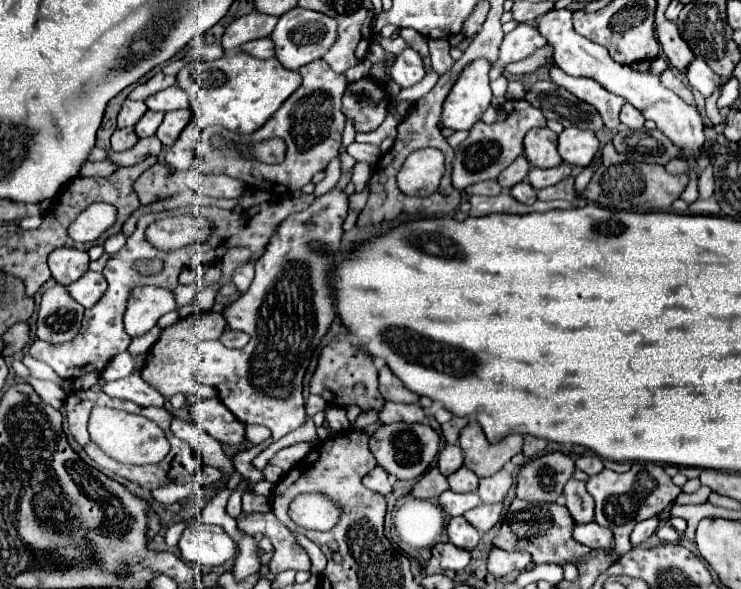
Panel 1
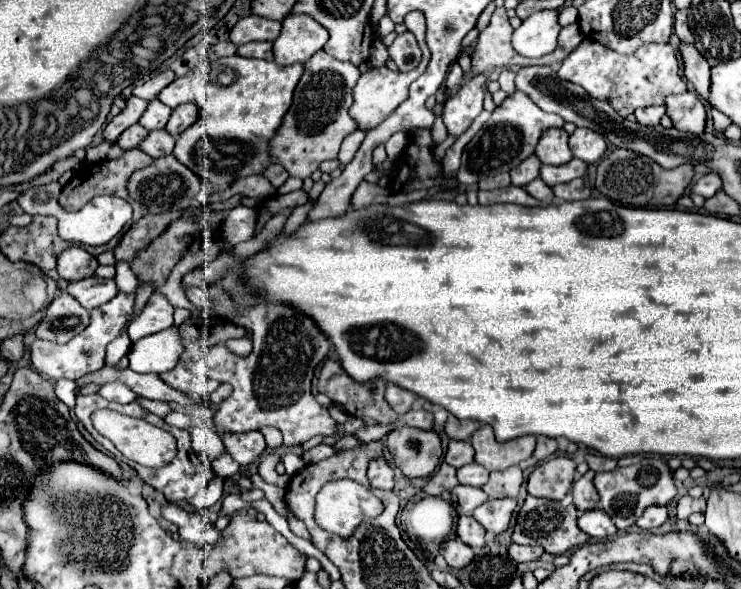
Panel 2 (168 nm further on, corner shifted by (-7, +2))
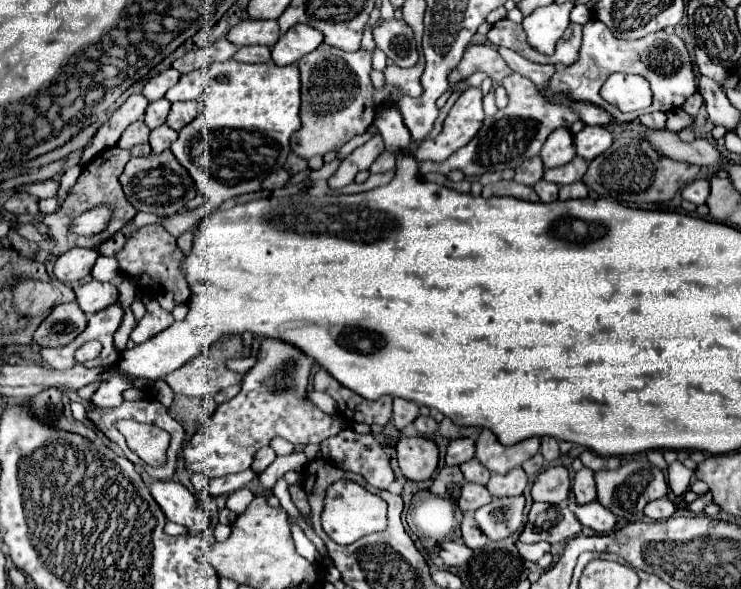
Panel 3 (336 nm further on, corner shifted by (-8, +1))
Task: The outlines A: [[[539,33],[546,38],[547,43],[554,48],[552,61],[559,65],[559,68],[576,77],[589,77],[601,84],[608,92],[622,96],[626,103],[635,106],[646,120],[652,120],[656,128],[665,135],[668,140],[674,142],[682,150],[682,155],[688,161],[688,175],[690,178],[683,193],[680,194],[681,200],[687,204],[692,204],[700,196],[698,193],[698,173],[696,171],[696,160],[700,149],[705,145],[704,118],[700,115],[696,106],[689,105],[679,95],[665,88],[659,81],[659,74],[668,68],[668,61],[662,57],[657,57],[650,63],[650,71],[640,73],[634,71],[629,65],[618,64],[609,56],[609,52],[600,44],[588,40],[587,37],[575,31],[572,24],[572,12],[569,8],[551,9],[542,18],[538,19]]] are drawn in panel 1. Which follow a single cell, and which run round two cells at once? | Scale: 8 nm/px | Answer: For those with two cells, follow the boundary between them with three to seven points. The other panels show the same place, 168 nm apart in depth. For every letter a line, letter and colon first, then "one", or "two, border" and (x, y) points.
A: one

